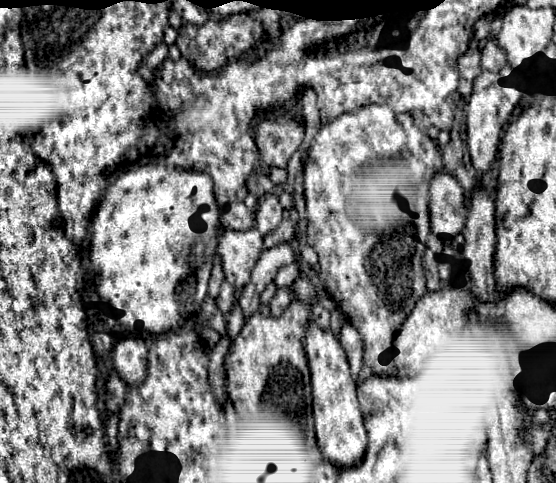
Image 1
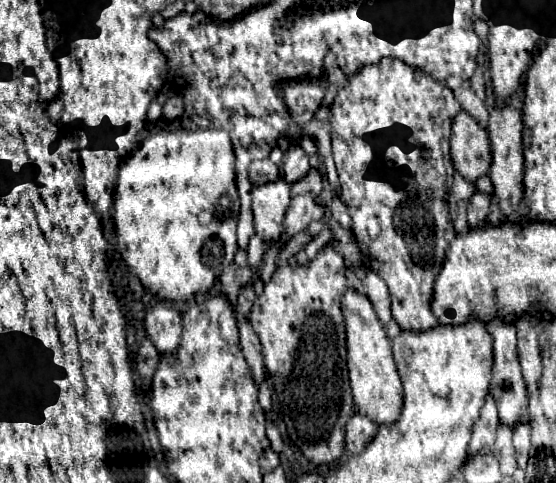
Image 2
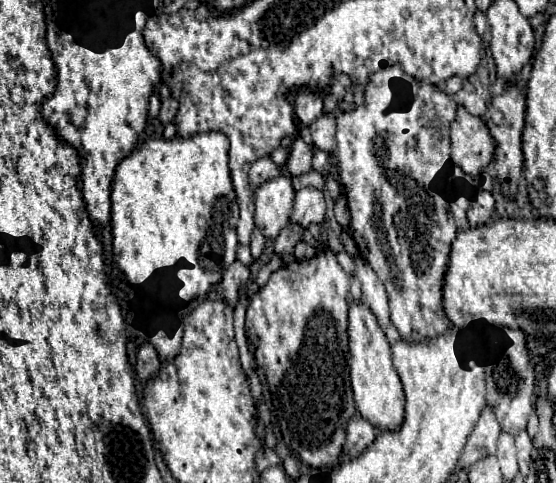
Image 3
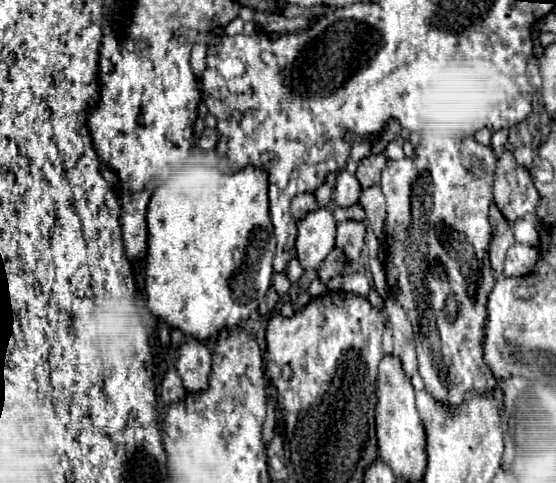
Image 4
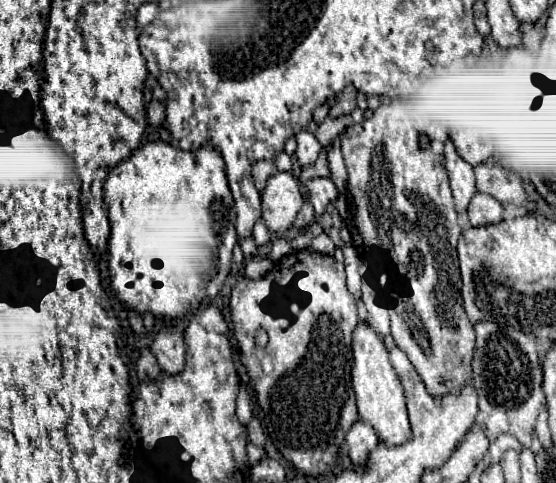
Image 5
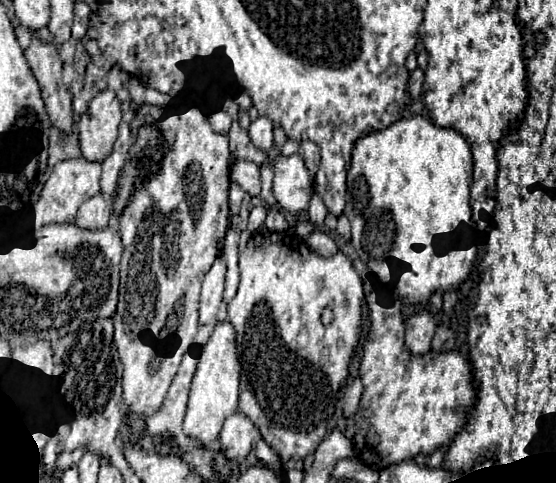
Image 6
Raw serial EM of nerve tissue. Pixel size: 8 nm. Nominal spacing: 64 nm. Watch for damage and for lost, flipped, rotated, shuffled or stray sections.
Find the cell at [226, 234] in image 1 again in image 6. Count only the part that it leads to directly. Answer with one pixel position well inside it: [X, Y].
[292, 189]

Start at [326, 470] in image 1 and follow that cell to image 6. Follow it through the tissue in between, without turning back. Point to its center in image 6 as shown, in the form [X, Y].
[236, 439]

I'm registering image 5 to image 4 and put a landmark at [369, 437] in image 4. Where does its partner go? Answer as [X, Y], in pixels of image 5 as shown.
[347, 397]

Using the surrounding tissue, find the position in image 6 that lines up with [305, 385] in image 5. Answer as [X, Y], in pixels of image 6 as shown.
[288, 370]

